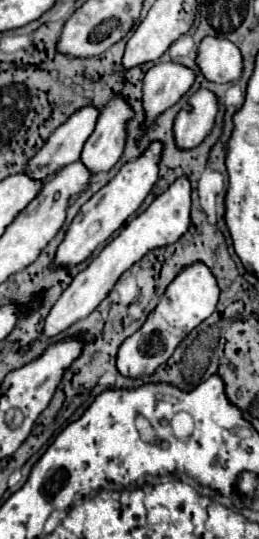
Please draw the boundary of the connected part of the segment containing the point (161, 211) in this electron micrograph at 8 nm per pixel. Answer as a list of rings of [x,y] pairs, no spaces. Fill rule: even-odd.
[[[181,176],[161,196],[157,196],[143,214],[133,218],[83,272],[79,272],[73,278],[71,286],[61,294],[61,298],[55,302],[49,316],[45,318],[45,336],[55,336],[65,328],[69,328],[73,322],[89,316],[107,298],[107,294],[111,292],[111,288],[117,284],[117,280],[125,270],[129,270],[135,262],[139,262],[147,252],[163,248],[167,244],[175,244],[175,240],[179,240],[179,236],[183,236],[189,226],[191,226],[191,182],[187,176]]]

